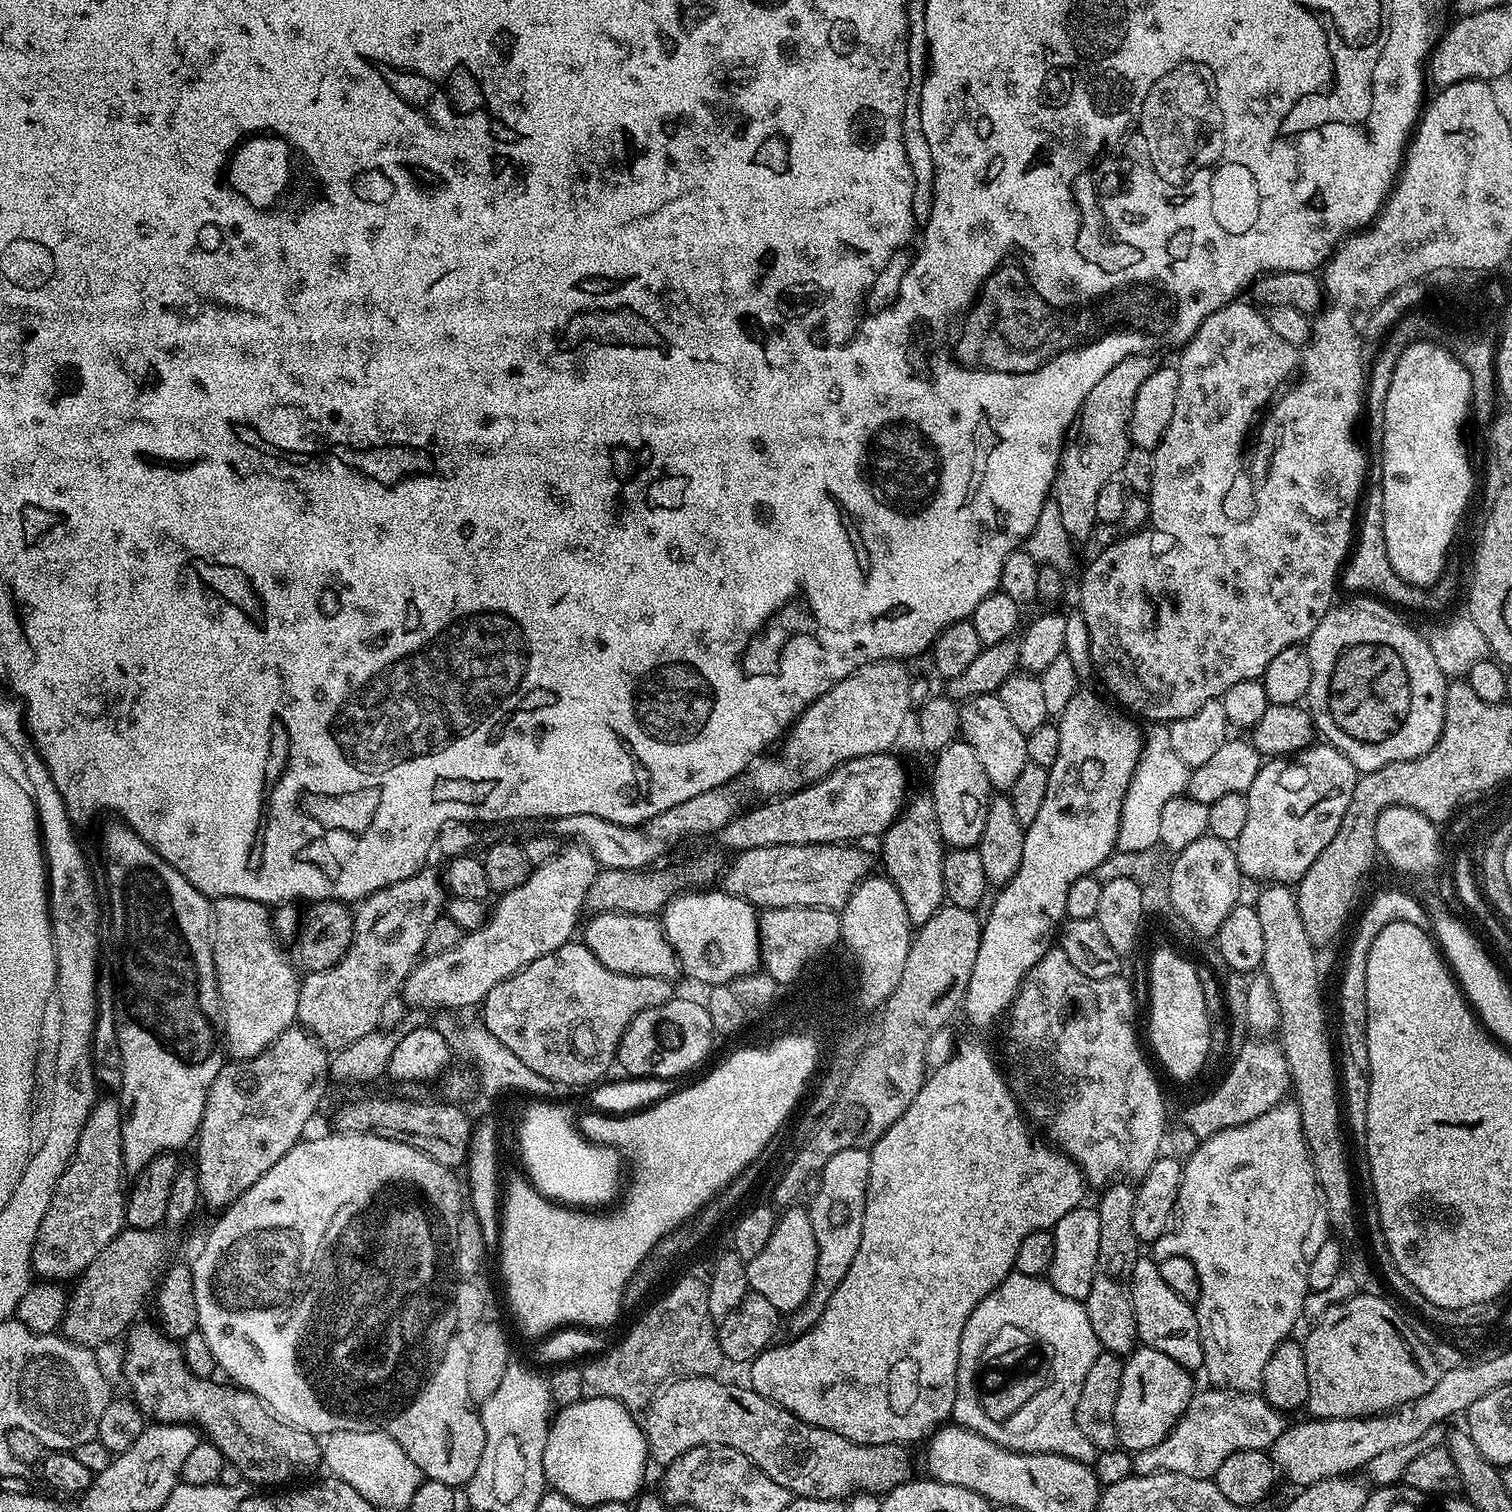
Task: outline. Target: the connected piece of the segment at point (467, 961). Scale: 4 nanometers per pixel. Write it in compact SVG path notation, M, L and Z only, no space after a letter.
M575 842L561 847L554 859L535 865L518 890L505 892L497 899L500 901L496 908L494 904L483 926L463 936L454 950L417 963L404 979L402 999L405 1005L409 1009L423 1010L483 1005L486 994L490 994L498 982L573 939L572 931L576 923L577 928L581 923L580 911L585 911L588 891L597 871L596 859Z

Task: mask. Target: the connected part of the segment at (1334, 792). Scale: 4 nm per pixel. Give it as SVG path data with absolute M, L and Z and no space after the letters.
M1327 742L1313 743L1311 746L1305 748L1304 751L1295 753L1294 758L1272 758L1267 762L1261 763L1258 774L1251 786L1248 787L1246 793L1248 805L1250 806L1250 811L1248 811L1246 817L1246 826L1242 829L1242 834L1238 834L1238 838L1234 841L1236 861L1238 862L1241 873L1247 879L1249 876L1252 880L1260 880L1259 882L1292 886L1300 881L1306 874L1306 870L1310 870L1310 866L1314 866L1318 854L1322 854L1322 850L1326 850L1326 846L1330 846L1330 838L1334 838L1334 834L1338 834L1338 826L1342 826L1342 814L1346 814L1346 806L1350 806L1350 798L1354 794L1354 786L1357 779L1358 773L1355 766L1350 762L1350 758L1346 758L1346 754L1342 754L1337 748L1332 747Z

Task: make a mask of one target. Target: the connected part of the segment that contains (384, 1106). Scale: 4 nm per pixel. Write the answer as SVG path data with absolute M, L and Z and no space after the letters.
M368 1096L365 1100L352 1100L336 1112L332 1128L338 1132L374 1134L378 1138L390 1138L406 1142L434 1158L442 1166L456 1170L465 1163L473 1121L459 1108L459 1103L427 1104L424 1100L390 1100L384 1096Z

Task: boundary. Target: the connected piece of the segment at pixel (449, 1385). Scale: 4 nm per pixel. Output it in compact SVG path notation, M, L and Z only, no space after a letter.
M448 1344L444 1364L440 1364L436 1380L428 1384L428 1392L418 1394L404 1416L394 1418L387 1431L394 1442L406 1450L424 1477L454 1489L467 1486L470 1478L474 1478L474 1470L478 1470L478 1462L482 1462L482 1450L486 1446L480 1414L466 1386L469 1367L470 1352L464 1352L464 1344Z

